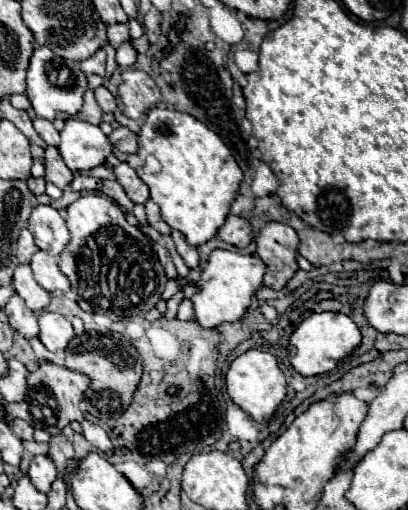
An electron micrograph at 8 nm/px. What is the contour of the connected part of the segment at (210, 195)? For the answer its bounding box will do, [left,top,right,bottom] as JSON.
[137,107,243,247]

